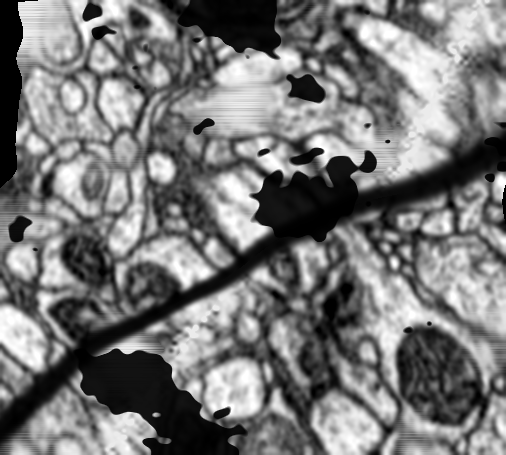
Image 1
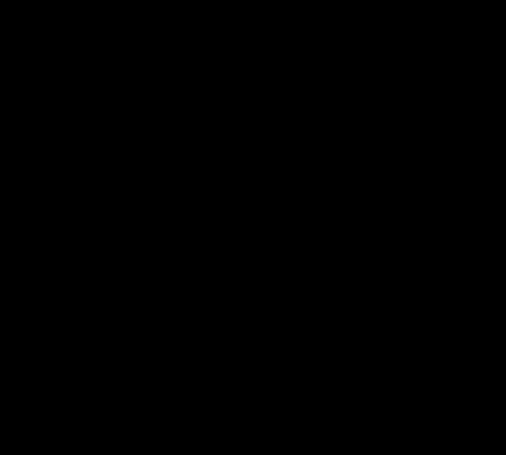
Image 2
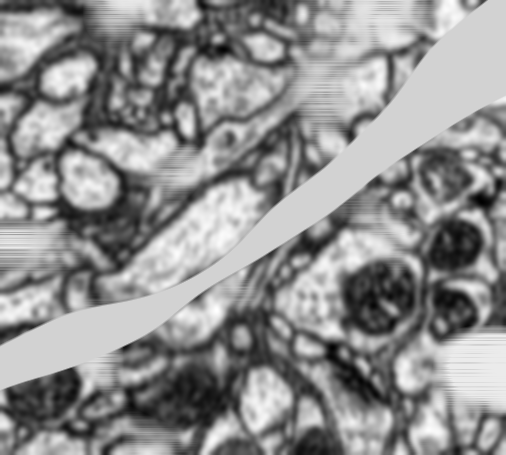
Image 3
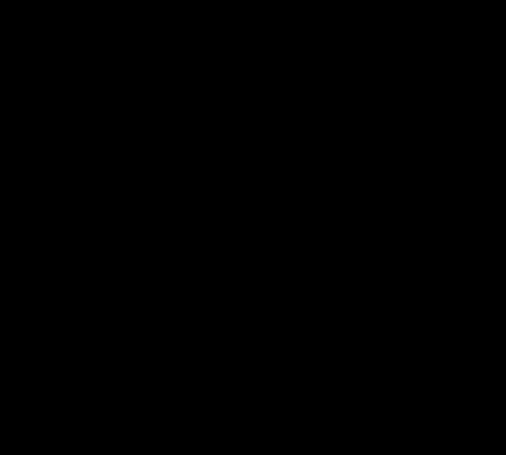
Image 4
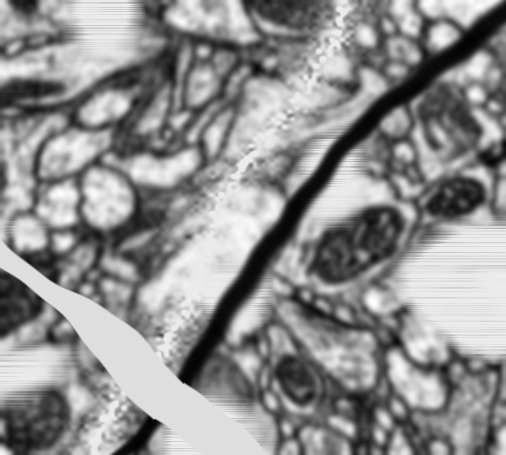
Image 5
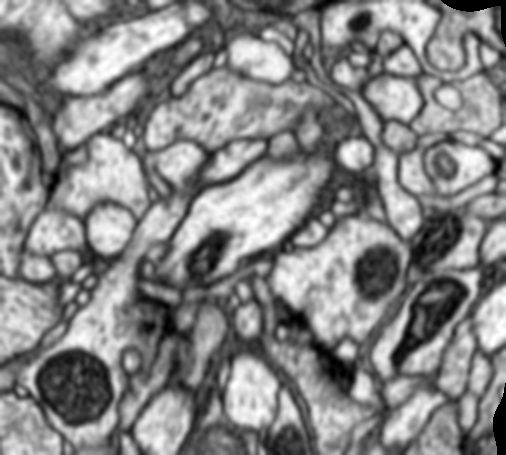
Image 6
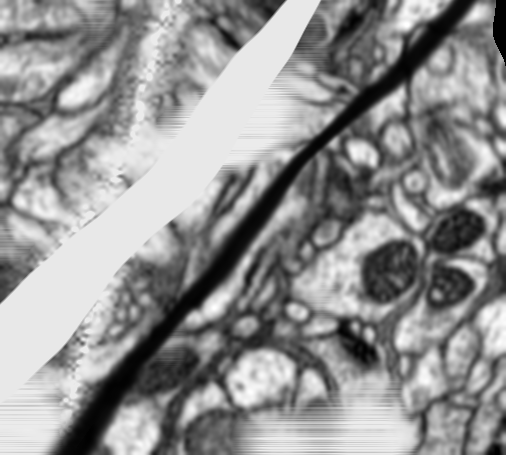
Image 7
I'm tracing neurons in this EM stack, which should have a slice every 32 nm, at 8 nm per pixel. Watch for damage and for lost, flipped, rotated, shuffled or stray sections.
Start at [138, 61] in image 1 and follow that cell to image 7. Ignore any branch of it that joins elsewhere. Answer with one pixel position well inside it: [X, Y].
[394, 47]

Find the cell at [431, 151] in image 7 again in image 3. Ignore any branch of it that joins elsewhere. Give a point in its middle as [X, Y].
[459, 183]

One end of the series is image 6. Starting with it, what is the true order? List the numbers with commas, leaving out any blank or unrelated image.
6, 1, 7, 3, 5

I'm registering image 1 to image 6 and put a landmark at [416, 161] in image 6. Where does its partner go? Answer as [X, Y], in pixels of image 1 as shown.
[114, 176]

